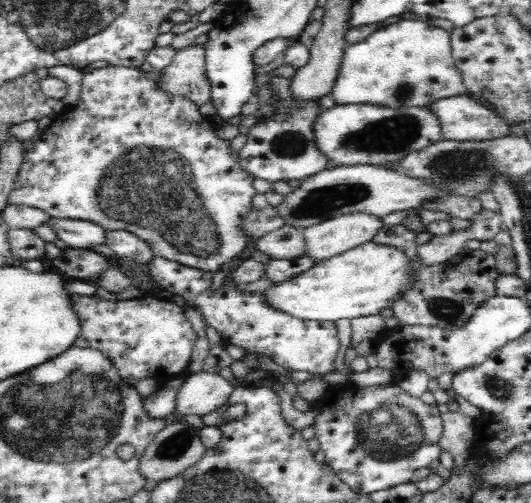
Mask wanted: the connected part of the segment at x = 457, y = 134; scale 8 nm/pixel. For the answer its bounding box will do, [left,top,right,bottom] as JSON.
[428,95,510,141]

